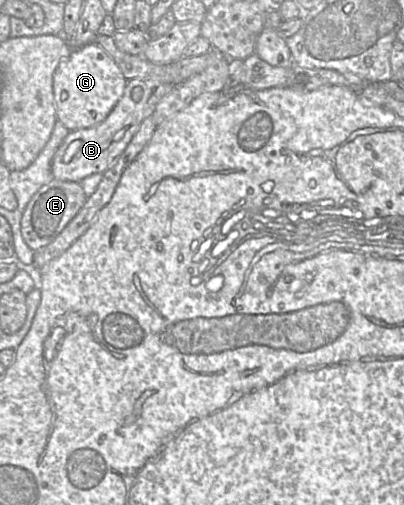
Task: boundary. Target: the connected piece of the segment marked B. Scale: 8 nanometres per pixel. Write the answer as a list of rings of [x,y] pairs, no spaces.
[[[152,79],[127,80],[123,96],[103,122],[90,128],[70,131],[65,137],[52,159],[54,179],[80,182],[92,174],[104,173],[124,152],[141,123],[153,115],[159,101],[175,85]]]

